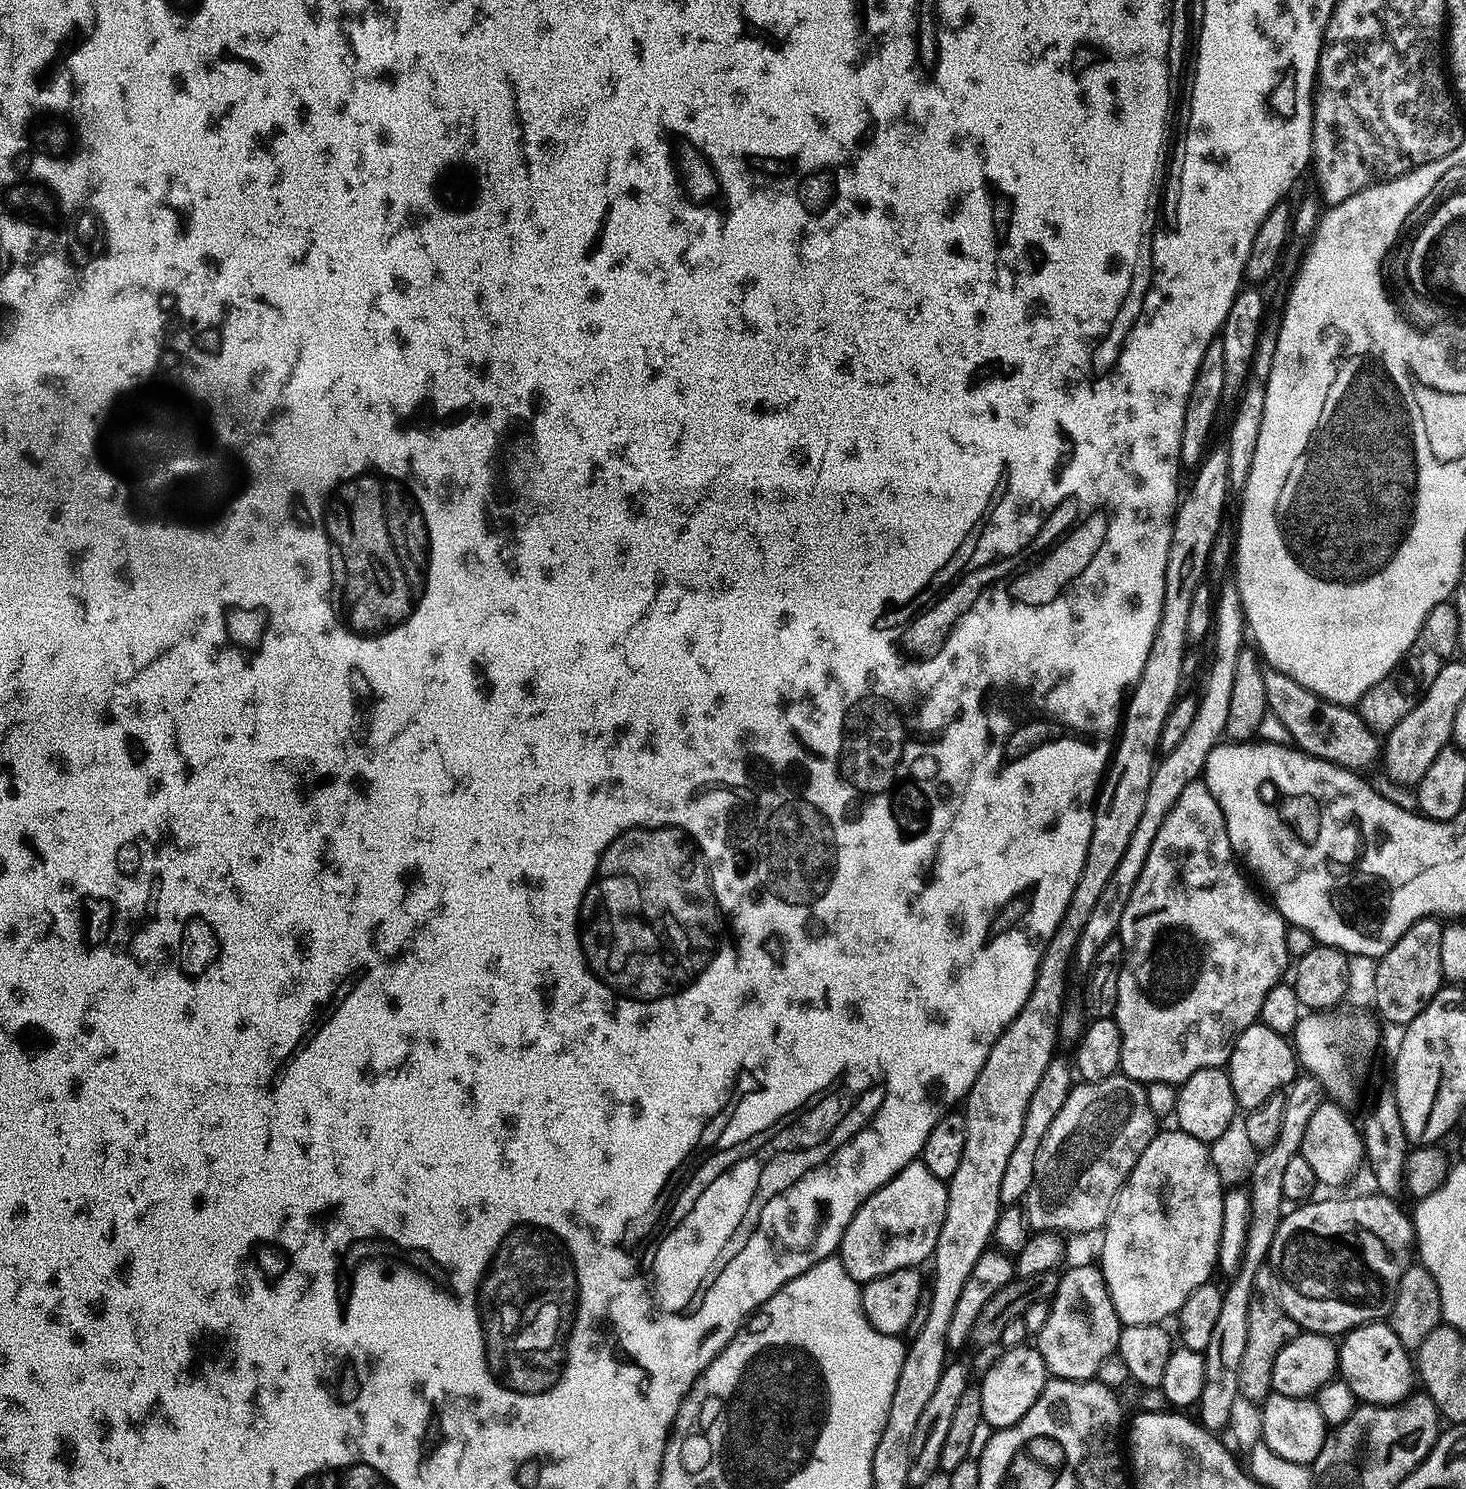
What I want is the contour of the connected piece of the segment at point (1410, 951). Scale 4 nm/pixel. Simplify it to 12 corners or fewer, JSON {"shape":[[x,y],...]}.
{"shape":[[1436,918],[1412,924],[1376,968],[1376,1008],[1407,1026],[1440,992]]}

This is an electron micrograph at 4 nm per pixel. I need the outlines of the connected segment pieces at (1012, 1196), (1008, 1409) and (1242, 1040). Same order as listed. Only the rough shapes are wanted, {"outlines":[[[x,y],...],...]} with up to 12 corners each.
{"outlines":[[[1053,1058],[1030,1098],[1022,1138],[1002,1174],[1001,1205],[1016,1206],[1036,1179],[1050,1122],[1074,1072]],[[1034,1346],[1009,1347],[978,1384],[982,1420],[1017,1424],[1050,1373]],[[1257,1022],[1226,1071],[1241,1109],[1263,1106],[1298,1076],[1283,1035]]]}

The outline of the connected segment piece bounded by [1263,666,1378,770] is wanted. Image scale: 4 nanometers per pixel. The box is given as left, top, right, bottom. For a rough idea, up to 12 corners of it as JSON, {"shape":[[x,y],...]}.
{"shape":[[1263,669],[1268,710],[1292,744],[1339,768],[1378,760],[1378,738],[1349,705]]}

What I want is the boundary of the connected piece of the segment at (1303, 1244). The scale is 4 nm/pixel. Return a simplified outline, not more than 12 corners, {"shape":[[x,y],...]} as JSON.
{"shape":[[1393,1197],[1281,1219],[1275,1291],[1333,1338],[1391,1313],[1414,1260]]}

